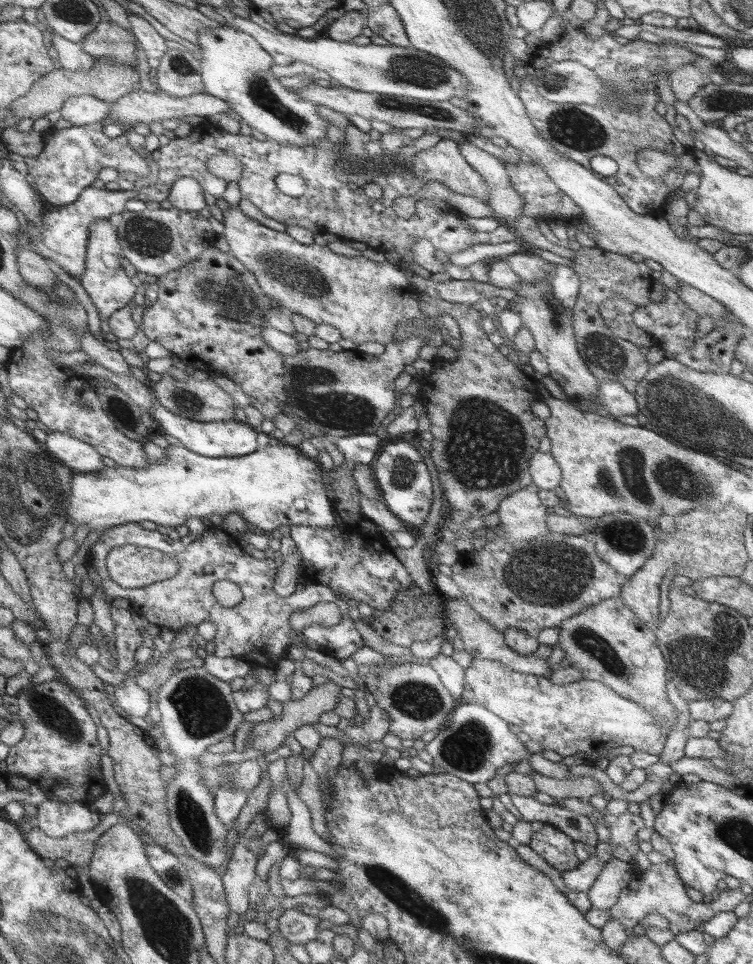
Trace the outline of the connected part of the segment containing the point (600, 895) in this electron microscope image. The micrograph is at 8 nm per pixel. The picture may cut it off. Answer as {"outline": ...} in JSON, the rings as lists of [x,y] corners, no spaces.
{"outline":[[[615,856],[611,860],[607,860],[603,864],[599,876],[595,878],[591,888],[587,890],[587,898],[591,902],[591,908],[597,908],[597,910],[611,908],[617,902],[619,894],[627,888],[631,874],[633,872],[631,872],[629,862],[621,862]]]}

